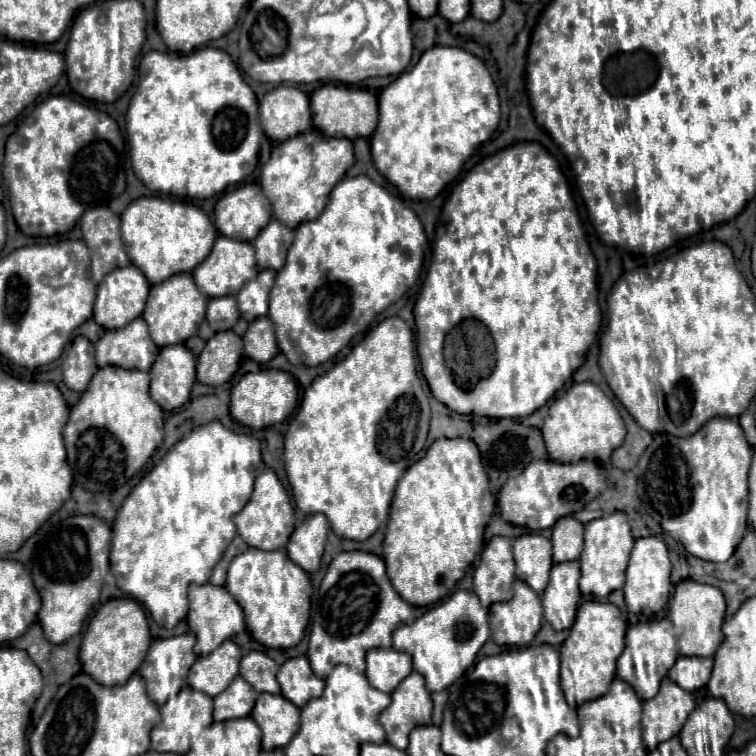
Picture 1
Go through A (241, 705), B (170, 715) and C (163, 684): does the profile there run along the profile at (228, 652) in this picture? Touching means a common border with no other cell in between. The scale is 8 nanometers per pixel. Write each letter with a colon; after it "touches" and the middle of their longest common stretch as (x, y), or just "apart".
A: touches (227, 686)
B: touches (199, 691)
C: touches (189, 670)

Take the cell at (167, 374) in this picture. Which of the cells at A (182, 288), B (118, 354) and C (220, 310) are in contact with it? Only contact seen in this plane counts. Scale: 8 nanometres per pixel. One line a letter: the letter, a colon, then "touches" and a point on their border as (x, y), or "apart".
A: touches (172, 344)
B: touches (154, 359)
C: apart

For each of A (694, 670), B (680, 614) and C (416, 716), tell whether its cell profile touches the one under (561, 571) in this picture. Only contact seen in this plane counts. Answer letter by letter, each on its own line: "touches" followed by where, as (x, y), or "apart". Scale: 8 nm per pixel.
A: apart
B: apart
C: apart

